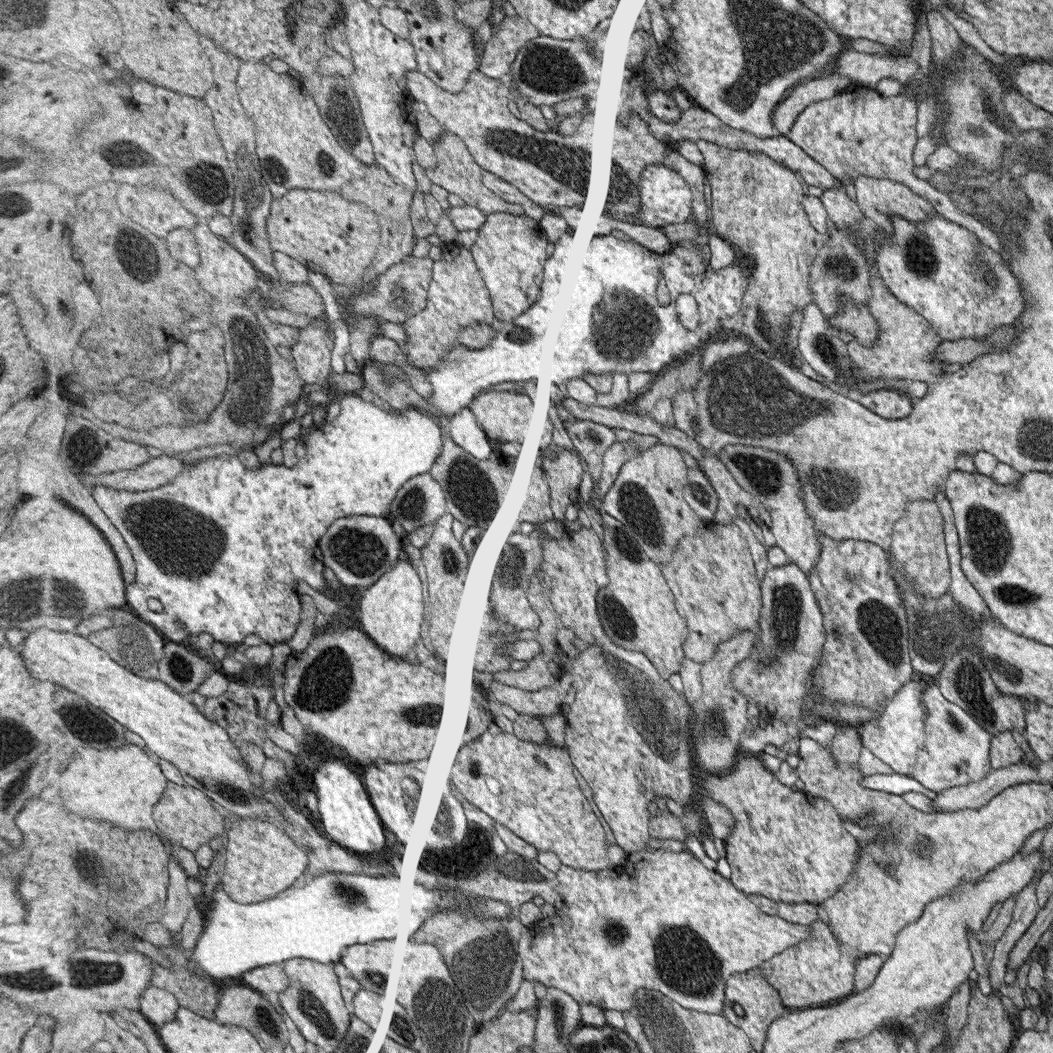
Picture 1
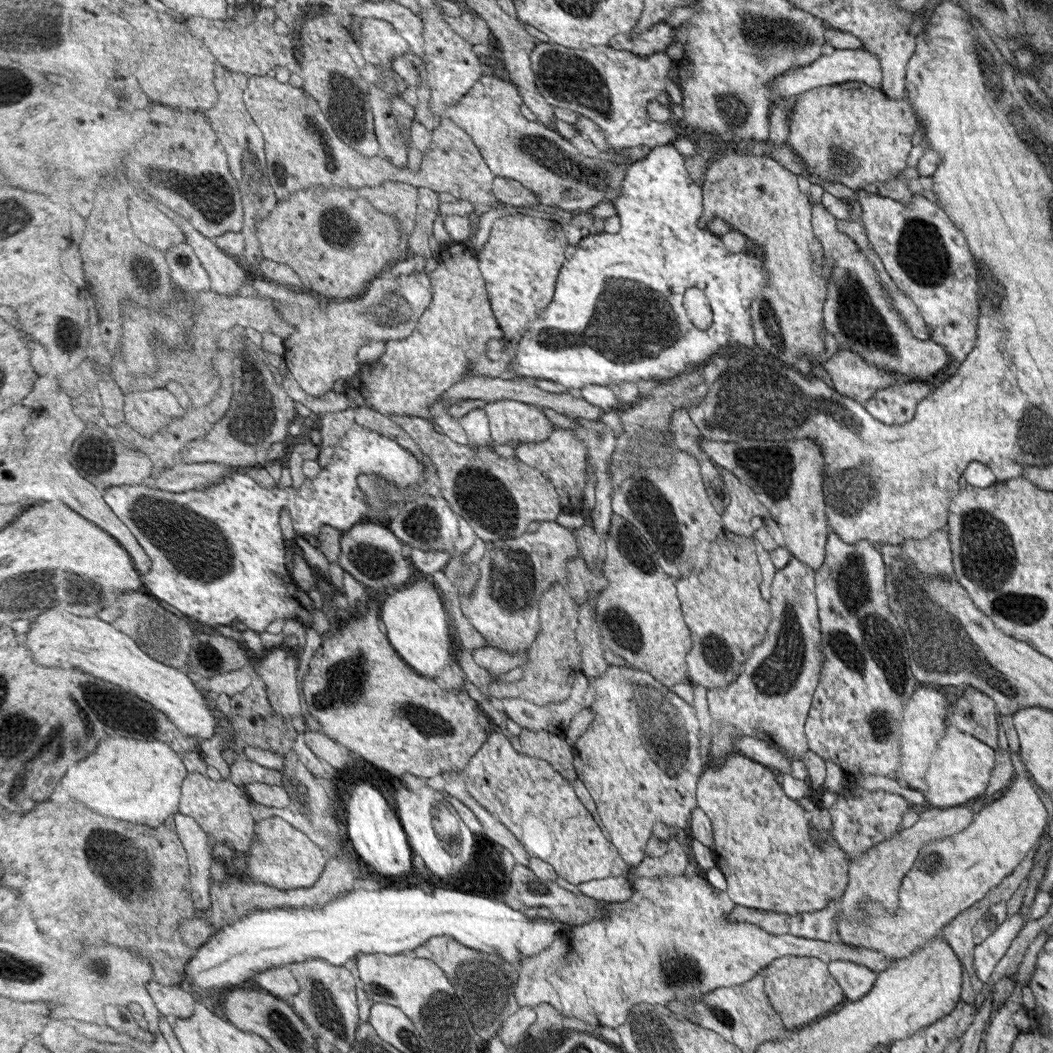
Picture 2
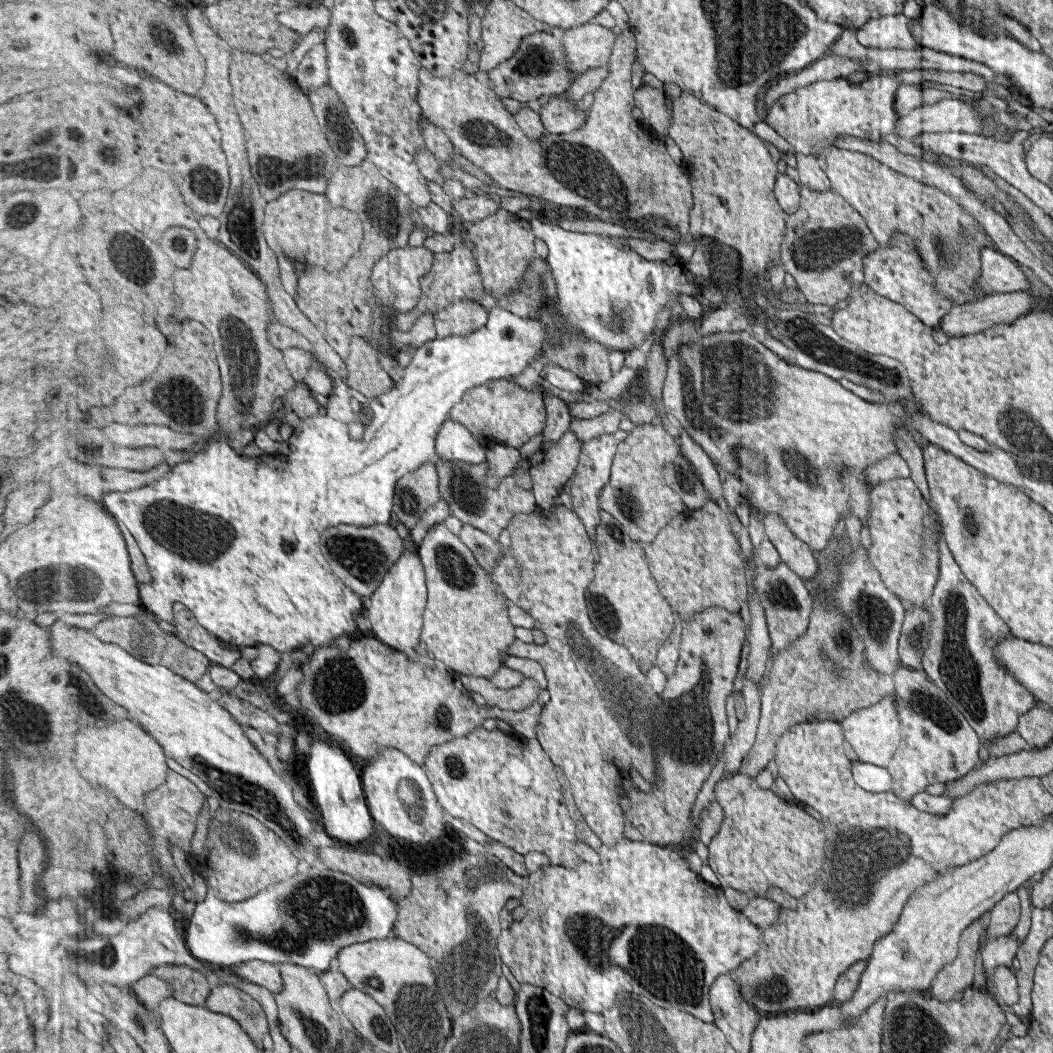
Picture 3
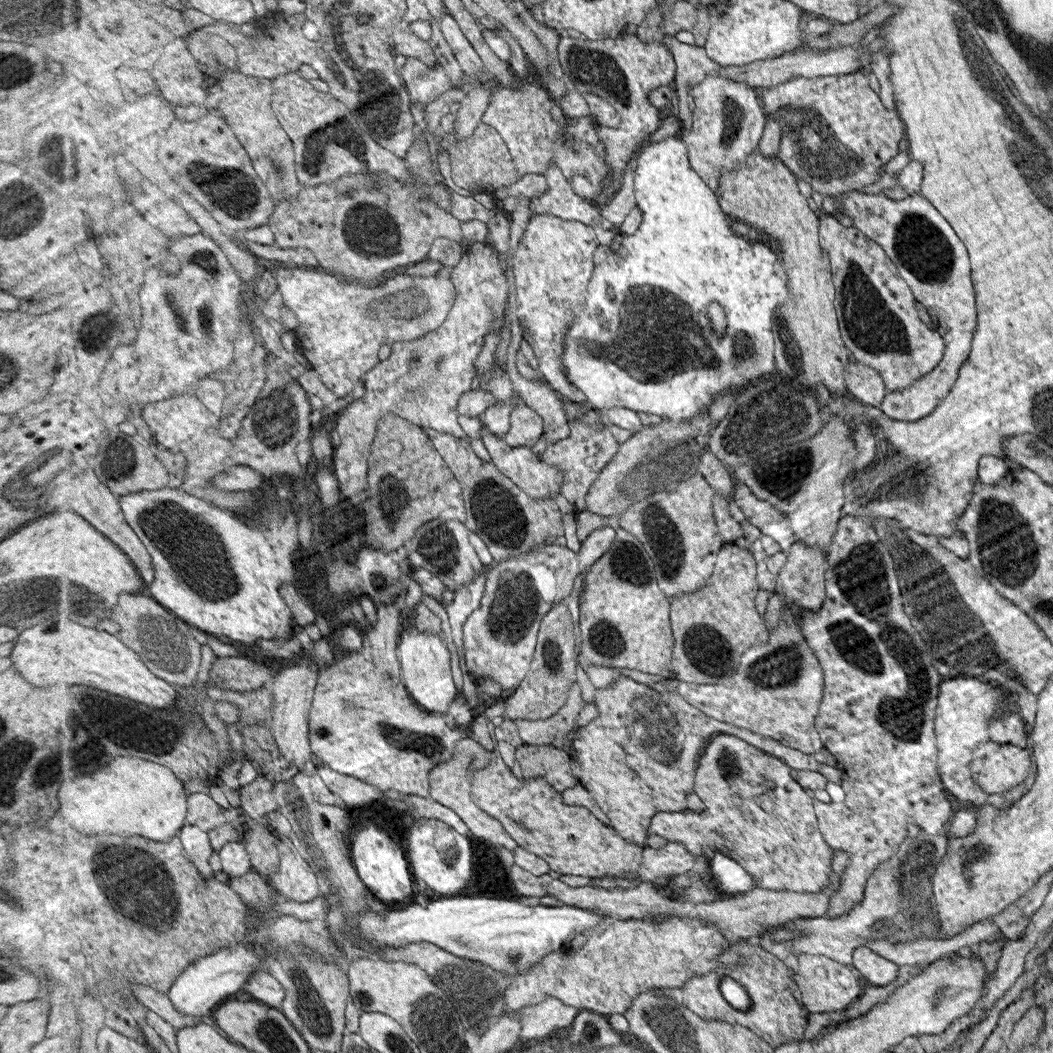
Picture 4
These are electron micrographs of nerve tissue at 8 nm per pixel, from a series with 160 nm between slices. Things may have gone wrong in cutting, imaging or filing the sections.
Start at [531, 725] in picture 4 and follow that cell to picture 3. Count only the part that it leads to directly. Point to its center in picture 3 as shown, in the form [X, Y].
[519, 698]

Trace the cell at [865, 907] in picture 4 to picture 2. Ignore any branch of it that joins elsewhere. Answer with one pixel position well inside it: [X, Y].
[877, 875]

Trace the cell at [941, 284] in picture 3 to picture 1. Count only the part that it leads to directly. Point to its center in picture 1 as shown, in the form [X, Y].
[880, 199]

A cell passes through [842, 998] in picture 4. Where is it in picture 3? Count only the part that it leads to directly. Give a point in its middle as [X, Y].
[881, 850]

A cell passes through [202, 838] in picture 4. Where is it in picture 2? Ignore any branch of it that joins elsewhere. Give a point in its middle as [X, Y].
[196, 842]

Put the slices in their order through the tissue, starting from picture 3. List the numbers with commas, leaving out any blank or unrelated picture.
3, 1, 2, 4

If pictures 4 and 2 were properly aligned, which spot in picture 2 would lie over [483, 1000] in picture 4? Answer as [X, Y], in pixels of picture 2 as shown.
[495, 1006]

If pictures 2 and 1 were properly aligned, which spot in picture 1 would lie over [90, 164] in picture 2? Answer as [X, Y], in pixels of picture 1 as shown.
[86, 151]

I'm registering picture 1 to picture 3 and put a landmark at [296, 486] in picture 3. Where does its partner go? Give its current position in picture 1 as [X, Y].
[292, 480]

